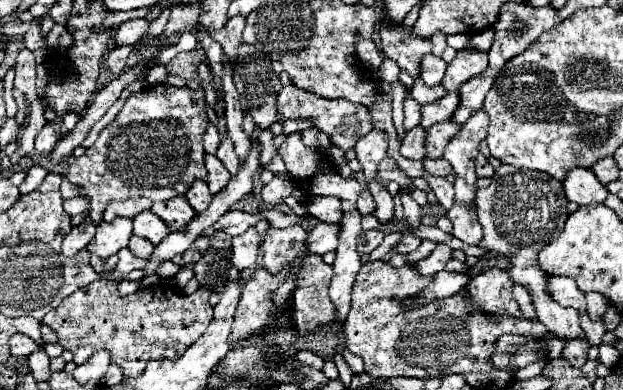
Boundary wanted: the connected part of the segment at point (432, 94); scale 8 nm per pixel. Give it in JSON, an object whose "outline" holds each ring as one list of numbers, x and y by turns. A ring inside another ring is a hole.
{"outline":[[416,78,416,82,414,82,414,86,412,86,410,94,412,94,412,98,414,98,418,104,422,104,422,106,424,106,424,104,432,104,434,100,438,100,438,98,446,96,446,90,442,90,440,86,430,88,430,86,426,86,420,78]]}

